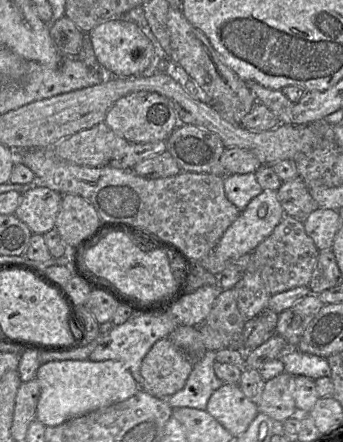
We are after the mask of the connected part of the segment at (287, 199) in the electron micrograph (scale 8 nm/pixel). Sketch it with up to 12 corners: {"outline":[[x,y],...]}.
{"outline":[[300,177],[282,181],[285,215],[304,220],[319,208]]}

